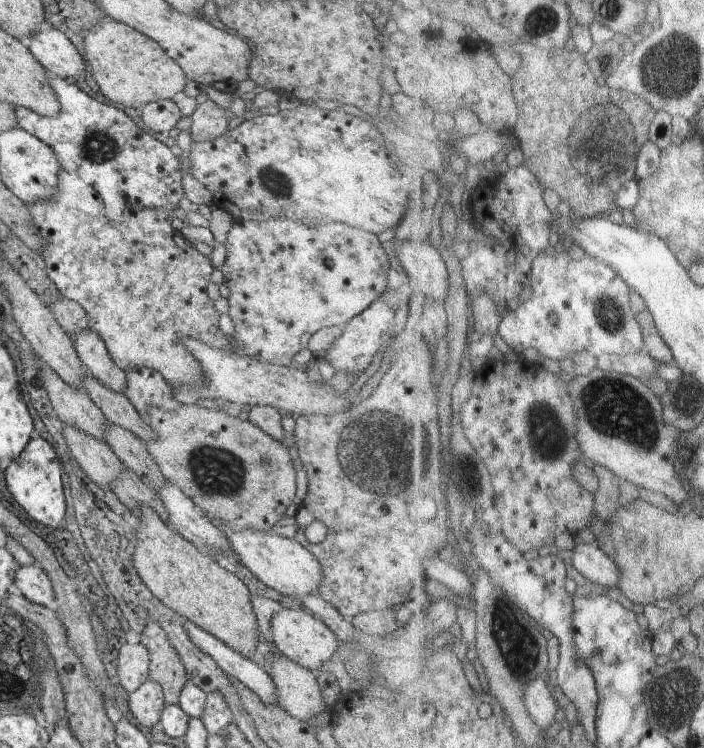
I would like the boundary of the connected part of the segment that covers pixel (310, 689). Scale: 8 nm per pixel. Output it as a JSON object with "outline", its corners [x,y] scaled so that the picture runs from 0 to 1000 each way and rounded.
{"outline":[[[393,873],[382,898],[392,917],[393,941],[418,960],[436,967],[467,948],[449,910],[450,900]]]}

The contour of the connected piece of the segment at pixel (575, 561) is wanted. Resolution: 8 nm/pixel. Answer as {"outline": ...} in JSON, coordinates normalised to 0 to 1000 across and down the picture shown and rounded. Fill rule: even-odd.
{"outline":[[[849,725],[830,726],[815,733],[811,753],[838,778],[861,785],[878,783],[884,775],[884,762],[872,743],[861,741]]]}

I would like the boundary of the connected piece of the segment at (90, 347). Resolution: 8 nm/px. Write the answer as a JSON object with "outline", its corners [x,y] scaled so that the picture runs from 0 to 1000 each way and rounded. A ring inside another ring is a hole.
{"outline":[[[125,439],[107,449],[104,457],[126,501],[158,523],[179,525],[179,497],[159,481],[149,456],[142,452],[139,445]]]}

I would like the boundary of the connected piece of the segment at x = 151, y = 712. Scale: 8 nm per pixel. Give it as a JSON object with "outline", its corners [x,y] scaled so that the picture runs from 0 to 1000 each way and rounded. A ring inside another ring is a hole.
{"outline":[[[213,906],[183,928],[183,948],[193,963],[212,975],[224,968],[234,943],[230,918]]]}

